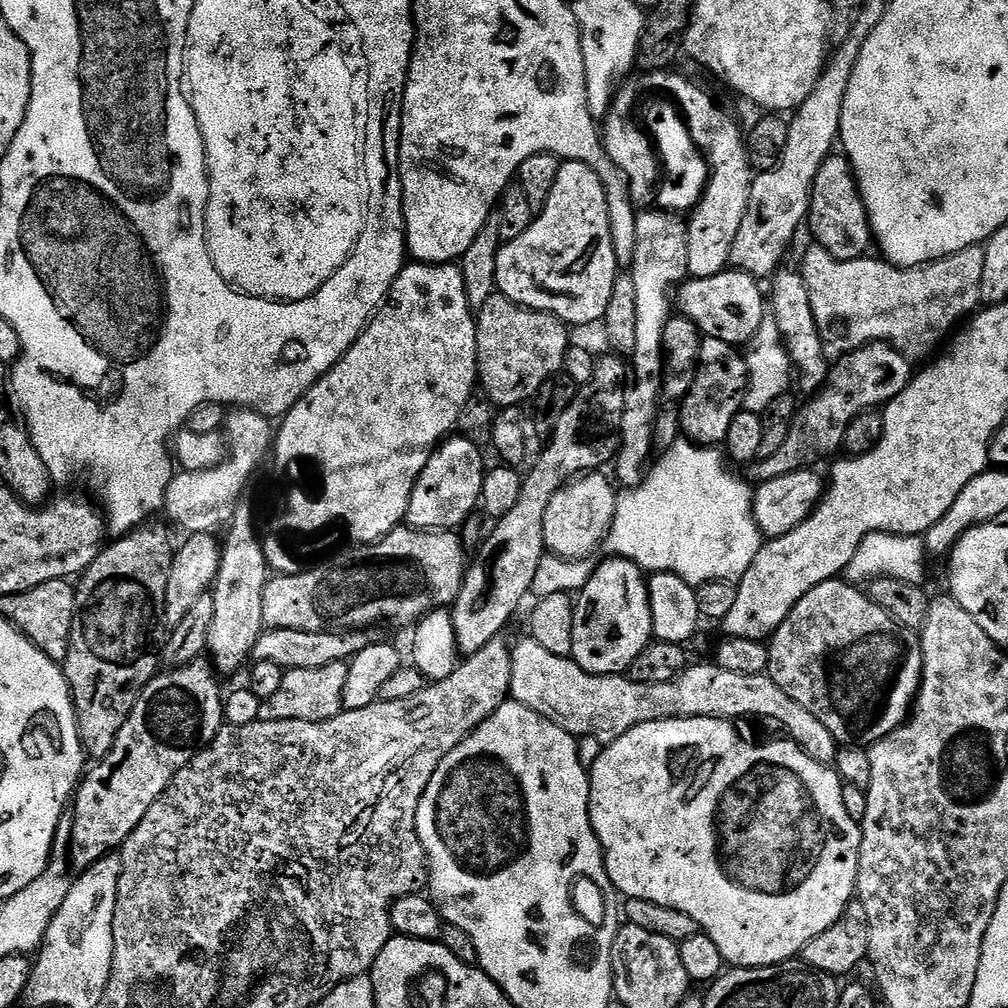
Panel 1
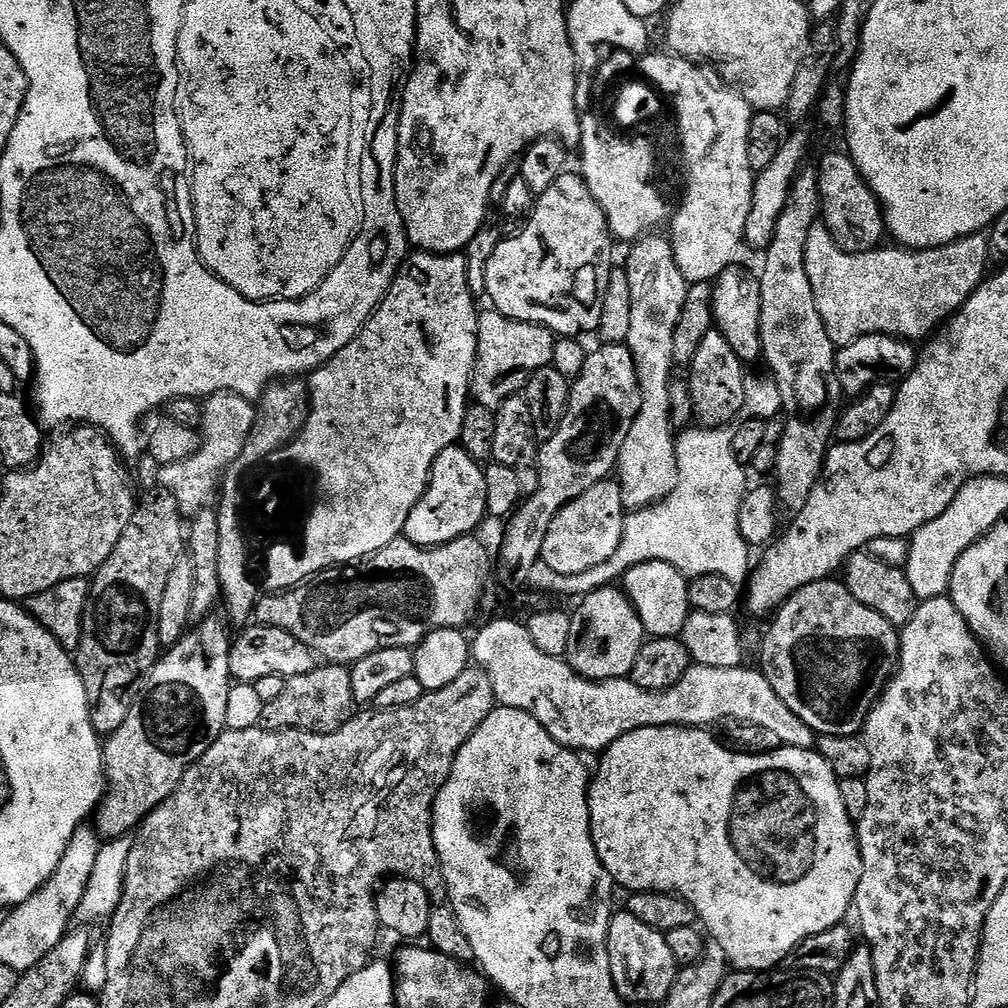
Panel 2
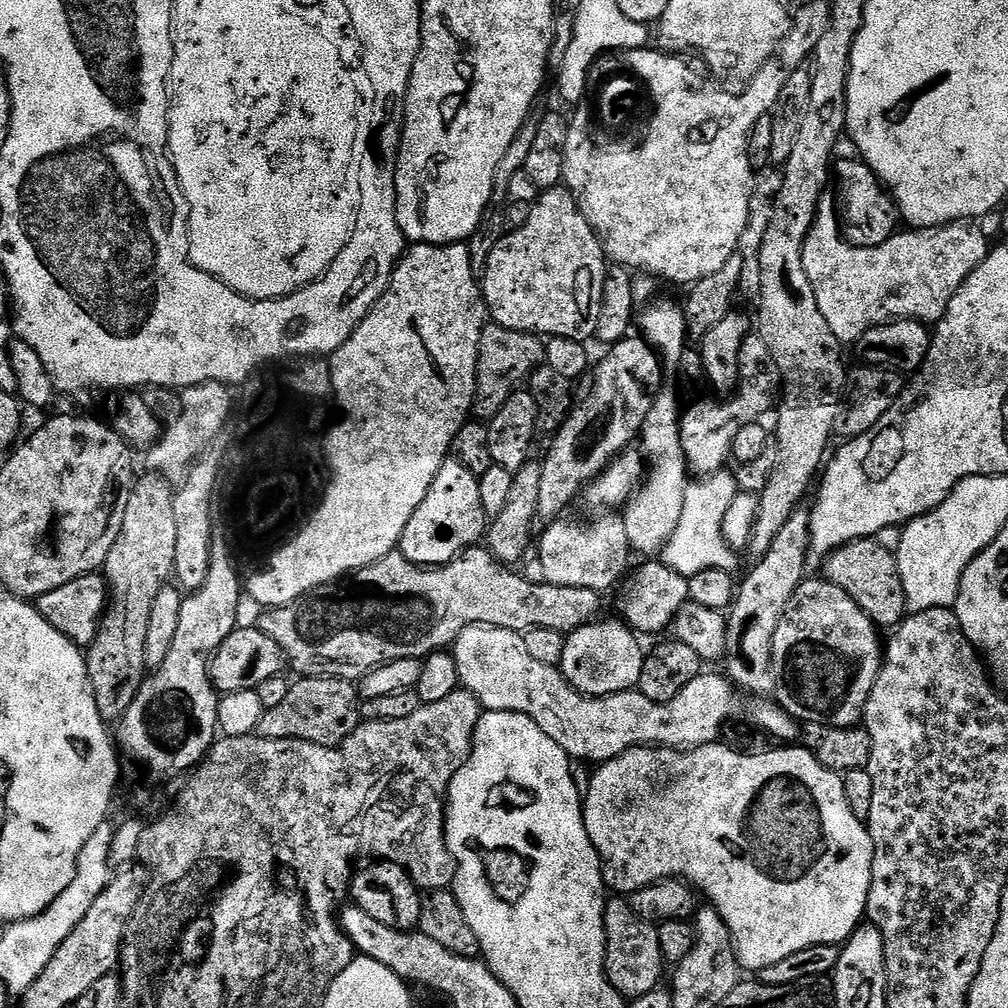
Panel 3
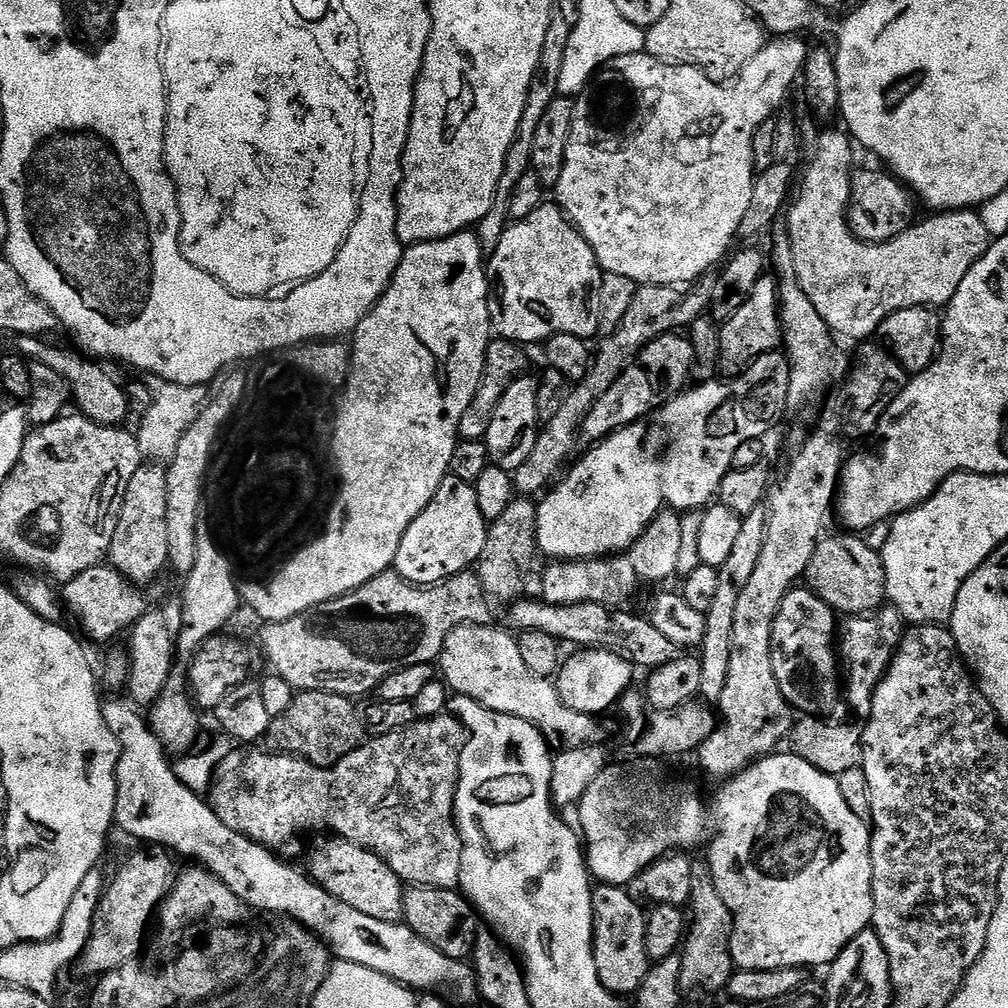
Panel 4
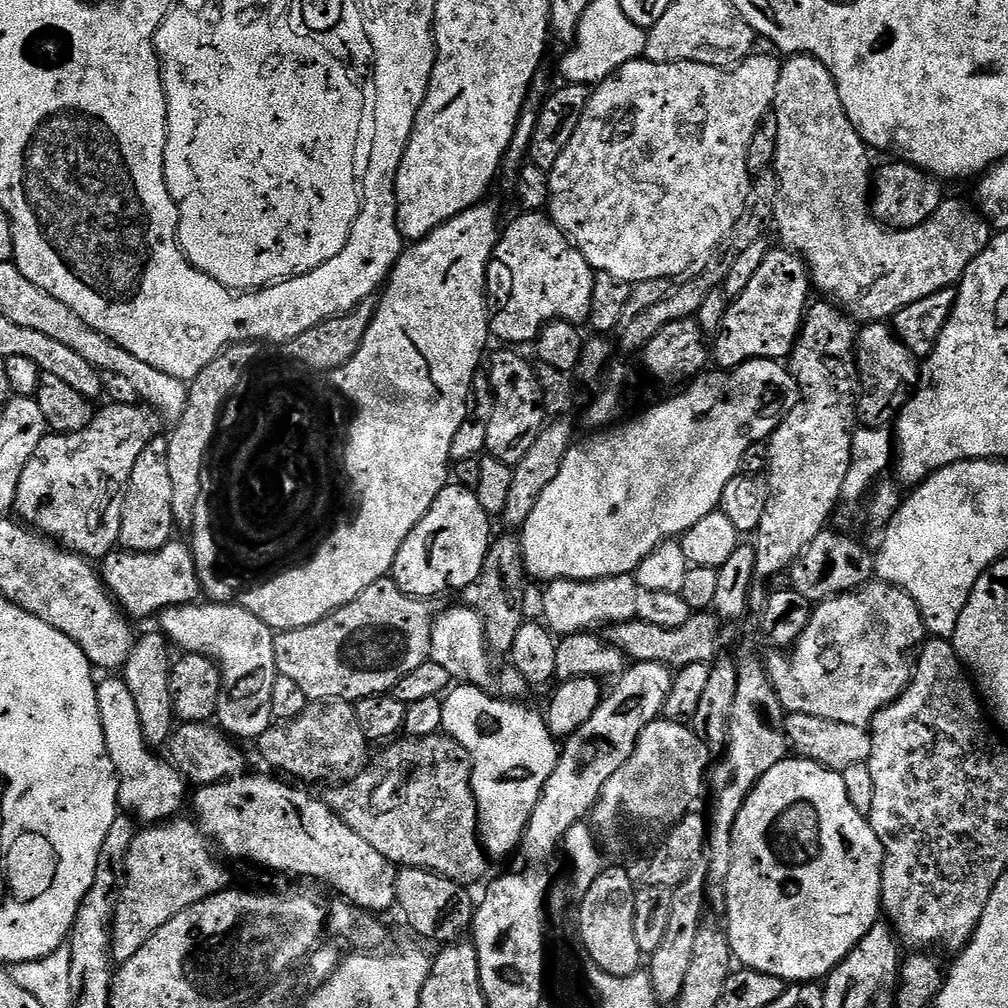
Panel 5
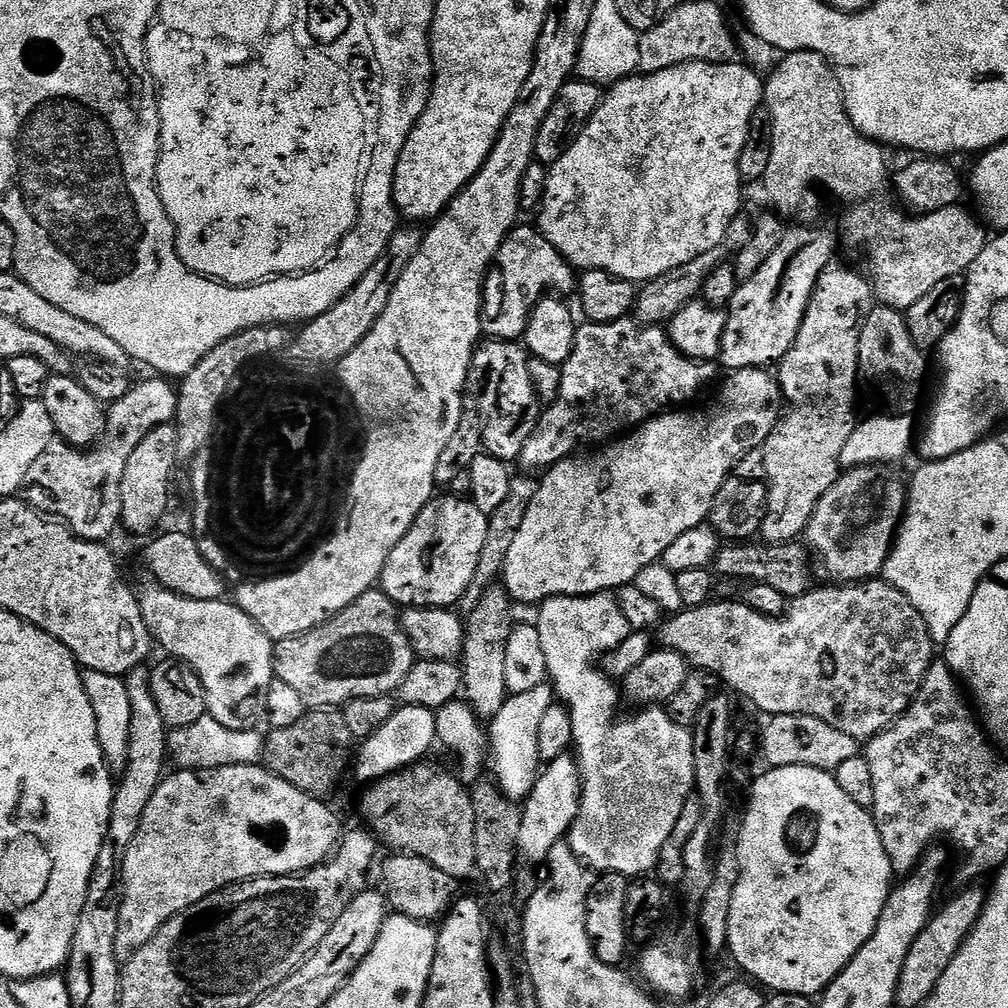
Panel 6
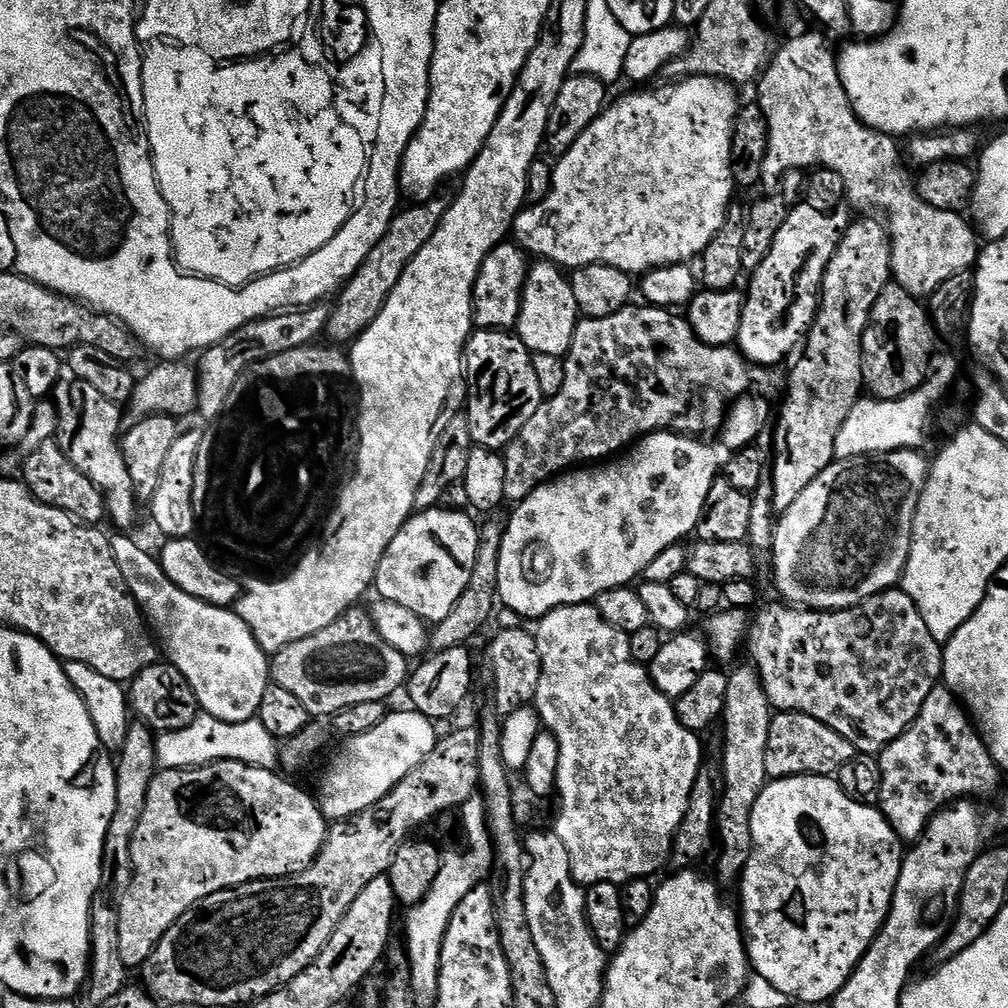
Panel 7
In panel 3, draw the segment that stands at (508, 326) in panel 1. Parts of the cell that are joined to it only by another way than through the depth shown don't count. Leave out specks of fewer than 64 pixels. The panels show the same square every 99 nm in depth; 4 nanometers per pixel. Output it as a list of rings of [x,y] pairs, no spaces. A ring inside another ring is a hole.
[[[495,322],[485,323],[476,367],[474,416],[477,421],[490,421],[502,410],[504,403],[523,385],[520,383],[523,380],[525,383],[545,363],[545,347],[545,341],[531,332],[515,332]]]

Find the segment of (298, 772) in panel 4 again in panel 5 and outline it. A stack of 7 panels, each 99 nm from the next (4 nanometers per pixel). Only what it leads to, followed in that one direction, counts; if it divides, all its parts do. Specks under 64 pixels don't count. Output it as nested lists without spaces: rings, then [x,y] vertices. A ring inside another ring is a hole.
[[[443,734],[404,738],[389,743],[385,748],[388,748],[385,752],[377,756],[375,753],[371,763],[356,777],[329,791],[332,793],[326,796],[328,807],[339,814],[350,830],[362,834],[362,838],[366,838],[366,842],[370,842],[370,846],[374,846],[374,850],[382,853],[391,864],[405,868],[425,868],[427,872],[437,872],[439,876],[445,876],[461,886],[469,886],[475,880],[483,881],[489,875],[489,861],[478,841],[472,777],[469,765],[462,759],[461,749]]]

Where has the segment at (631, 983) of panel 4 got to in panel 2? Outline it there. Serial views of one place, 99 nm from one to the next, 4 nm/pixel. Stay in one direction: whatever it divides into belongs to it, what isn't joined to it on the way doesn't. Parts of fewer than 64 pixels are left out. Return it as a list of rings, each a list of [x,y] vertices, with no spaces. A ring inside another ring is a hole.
[[[626,910],[613,911],[608,931],[608,953],[610,974],[614,978],[614,986],[621,1000],[629,1005],[663,1005],[664,999],[674,986],[678,971],[676,959],[670,951],[670,942],[665,933],[646,926],[646,922],[638,922],[638,918],[634,918],[634,914]]]

